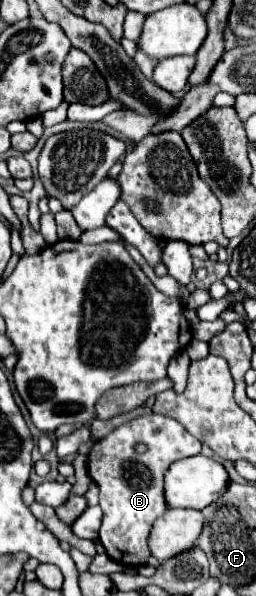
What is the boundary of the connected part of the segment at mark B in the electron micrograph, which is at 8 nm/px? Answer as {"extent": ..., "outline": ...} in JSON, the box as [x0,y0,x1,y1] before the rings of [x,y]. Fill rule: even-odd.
{"extent":[71,414,201,566],"outline":[[[147,414],[133,418],[109,436],[97,440],[87,456],[87,470],[93,482],[99,486],[99,506],[87,508],[73,524],[71,530],[79,538],[101,538],[107,554],[123,566],[143,566],[151,556],[147,548],[147,536],[151,524],[161,516],[167,506],[163,500],[163,474],[171,462],[195,456],[201,452],[201,442],[191,436],[177,420]],[[137,444],[145,444],[147,450],[137,452]],[[103,510],[103,524],[101,524]]]}

